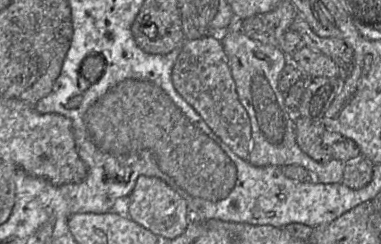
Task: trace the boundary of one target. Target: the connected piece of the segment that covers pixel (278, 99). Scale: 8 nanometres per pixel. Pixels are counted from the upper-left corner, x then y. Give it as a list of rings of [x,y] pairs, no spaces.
[[[235,25],[219,37],[228,58],[239,101],[250,120],[251,148],[247,161],[255,167],[278,166],[283,168],[289,165],[299,165],[308,171],[311,182],[340,183],[346,163],[334,158],[326,163],[318,163],[297,145],[295,114],[286,107],[283,93],[278,87],[280,73],[288,63],[289,57],[279,46],[253,40]]]

